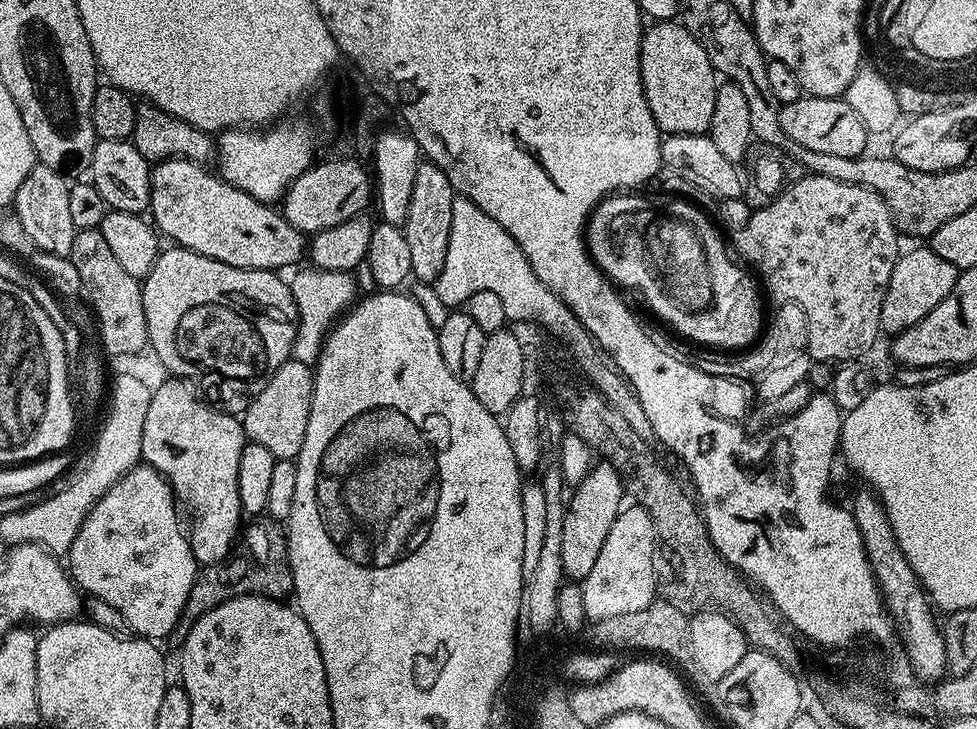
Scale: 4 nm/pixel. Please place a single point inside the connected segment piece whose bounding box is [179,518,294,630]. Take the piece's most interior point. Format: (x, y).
(258, 565)

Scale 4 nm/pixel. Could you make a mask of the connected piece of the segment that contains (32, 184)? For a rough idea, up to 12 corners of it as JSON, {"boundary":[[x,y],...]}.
{"boundary":[[37,162],[14,209],[40,252],[71,257],[70,184]]}

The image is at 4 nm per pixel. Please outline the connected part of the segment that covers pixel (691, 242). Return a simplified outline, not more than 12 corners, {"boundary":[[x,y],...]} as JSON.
{"boundary":[[612,194],[597,268],[684,336],[757,343],[762,292],[721,233],[672,200]]}

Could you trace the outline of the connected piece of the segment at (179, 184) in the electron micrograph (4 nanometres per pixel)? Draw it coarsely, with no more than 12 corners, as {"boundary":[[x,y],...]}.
{"boundary":[[161,160],[150,220],[173,245],[276,272],[306,236],[193,160]]}

